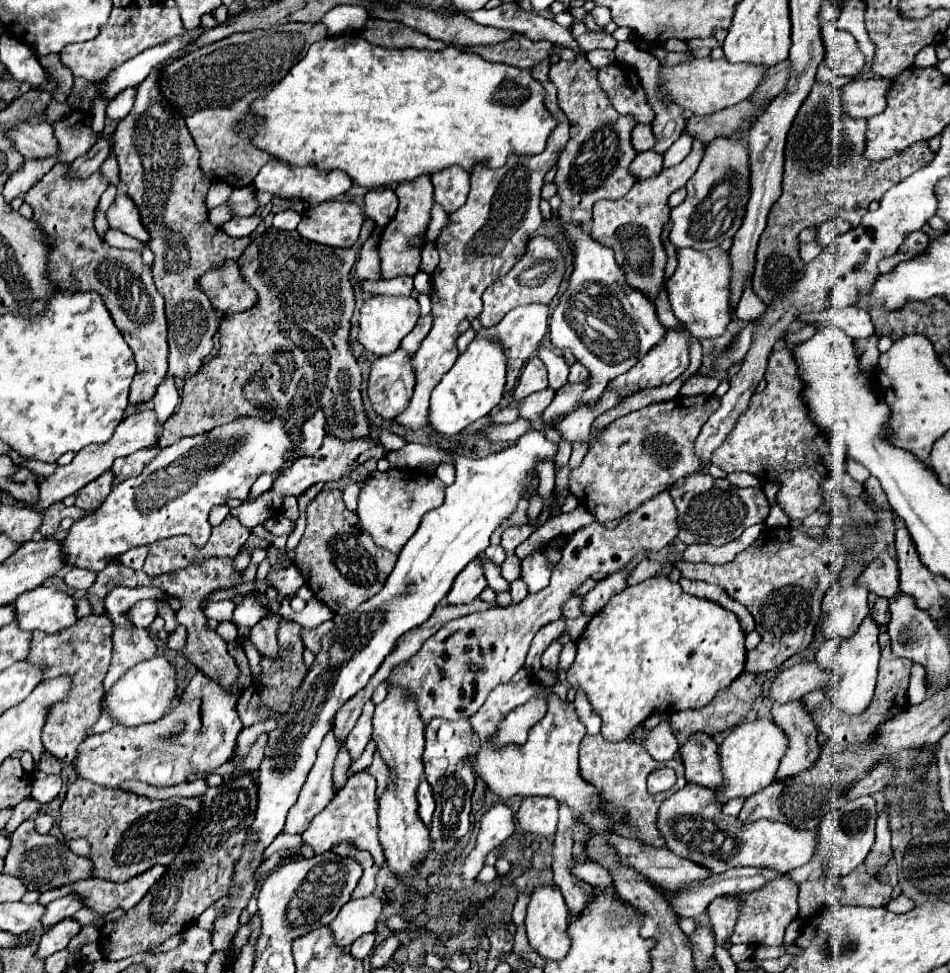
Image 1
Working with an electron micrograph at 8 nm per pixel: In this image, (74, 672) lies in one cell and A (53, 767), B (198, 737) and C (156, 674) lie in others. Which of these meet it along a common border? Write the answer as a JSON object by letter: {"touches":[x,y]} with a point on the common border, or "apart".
{"A":{"touches":[52,755]},"B":{"touches":[76,749]},"C":{"touches":[100,701]}}

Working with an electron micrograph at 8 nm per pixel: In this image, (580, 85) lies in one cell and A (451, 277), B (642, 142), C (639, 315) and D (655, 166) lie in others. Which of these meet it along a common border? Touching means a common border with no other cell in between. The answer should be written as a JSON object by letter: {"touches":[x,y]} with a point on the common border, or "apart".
{"A":{"touches":[562,110]},"B":{"touches":[630,141]},"C":{"touches":[570,221]},"D":{"touches":[628,167]}}

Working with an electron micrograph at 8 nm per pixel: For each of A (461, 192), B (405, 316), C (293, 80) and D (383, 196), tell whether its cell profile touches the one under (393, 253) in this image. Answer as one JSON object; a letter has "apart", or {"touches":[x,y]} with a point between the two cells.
{"A":{"touches":[433,187]},"B":"apart","C":{"touches":[413,178]},"D":{"touches":[397,206]}}

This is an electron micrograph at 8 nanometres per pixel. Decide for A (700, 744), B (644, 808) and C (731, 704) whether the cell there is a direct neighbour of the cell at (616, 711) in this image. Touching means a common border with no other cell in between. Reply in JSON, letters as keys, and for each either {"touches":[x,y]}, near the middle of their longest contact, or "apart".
{"A":"apart","B":{"touches":[609,740]},"C":{"touches":[711,700]}}

